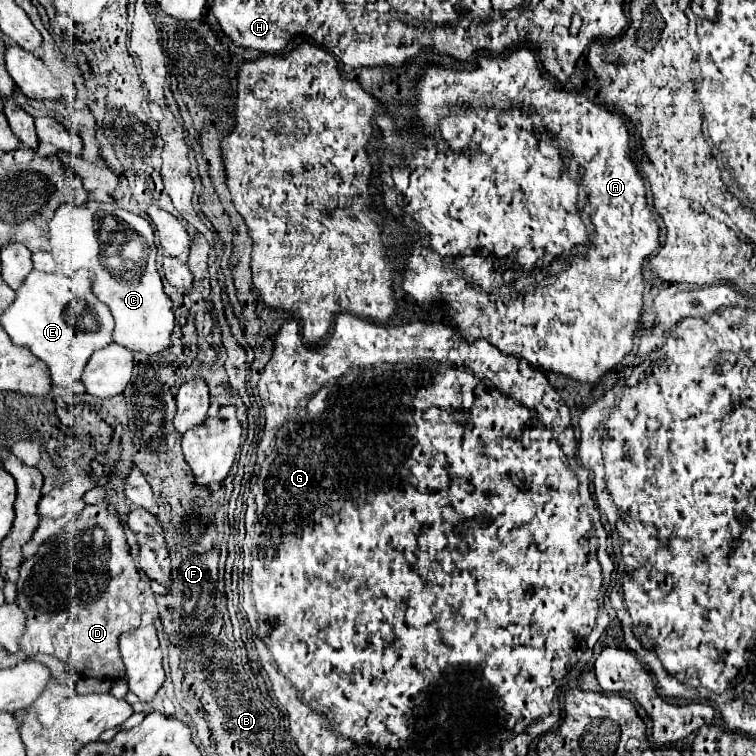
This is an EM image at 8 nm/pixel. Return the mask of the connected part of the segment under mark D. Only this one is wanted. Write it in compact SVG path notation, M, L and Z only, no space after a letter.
M85 506L83 512L73 518L65 530L43 542L39 550L23 560L17 580L17 604L27 614L27 632L21 638L21 656L49 654L69 664L85 678L105 678L117 680L125 674L125 666L119 654L119 636L121 632L133 630L139 626L143 614L143 604L139 600L139 568L129 552L125 538L125 526L119 520L119 514L105 506Z

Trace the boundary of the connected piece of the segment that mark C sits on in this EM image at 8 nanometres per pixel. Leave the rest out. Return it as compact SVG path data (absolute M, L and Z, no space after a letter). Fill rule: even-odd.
M87 202L77 208L73 204L61 204L49 222L51 236L75 236L73 266L93 272L93 290L97 298L109 306L115 318L113 342L131 350L143 352L147 356L161 354L171 346L171 332L175 328L173 302L163 292L163 282L157 272L157 246L153 228L149 222L137 214L117 210L105 202ZM103 218L115 218L117 236L99 236L99 224ZM139 262L139 272L127 272Z

